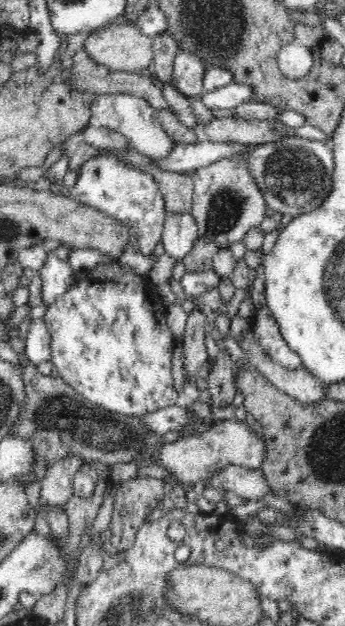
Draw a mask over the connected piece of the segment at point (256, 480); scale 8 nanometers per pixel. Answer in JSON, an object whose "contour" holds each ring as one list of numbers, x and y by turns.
{"contour":[[228,464,219,468,214,480,222,491,230,490,243,500,257,501,271,492,262,469,248,469,246,466]]}

